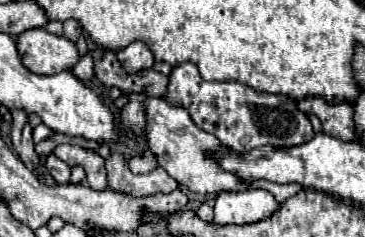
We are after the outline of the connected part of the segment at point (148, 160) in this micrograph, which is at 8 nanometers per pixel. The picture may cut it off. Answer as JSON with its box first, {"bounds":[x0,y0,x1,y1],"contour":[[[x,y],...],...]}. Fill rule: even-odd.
{"bounds":[129,153,157,173],"contour":[[[145,153],[143,157],[129,159],[129,169],[133,173],[147,173],[147,171],[153,171],[155,167],[157,167],[157,163],[155,163],[155,157],[151,153]]]}

